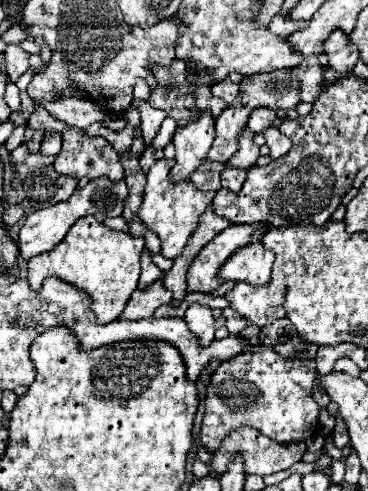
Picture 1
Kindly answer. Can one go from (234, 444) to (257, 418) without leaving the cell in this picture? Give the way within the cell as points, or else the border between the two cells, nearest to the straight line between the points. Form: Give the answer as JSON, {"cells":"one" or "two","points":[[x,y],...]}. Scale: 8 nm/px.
{"cells":"two","points":[[212,454],[222,447],[224,440],[230,435],[230,432],[245,425],[255,428],[258,432],[261,432],[264,436],[278,444],[305,442]]}

